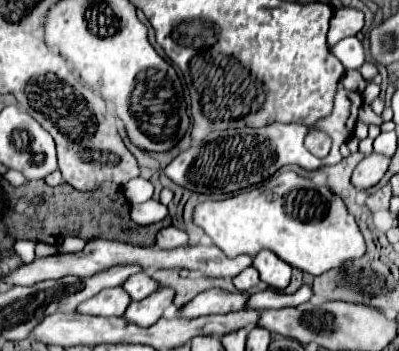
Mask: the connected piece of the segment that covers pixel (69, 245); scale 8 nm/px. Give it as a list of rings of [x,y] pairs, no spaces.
[[[68,236],[63,241],[62,245],[58,246],[58,253],[68,254],[77,253],[79,249],[85,247],[85,241],[78,237]]]

